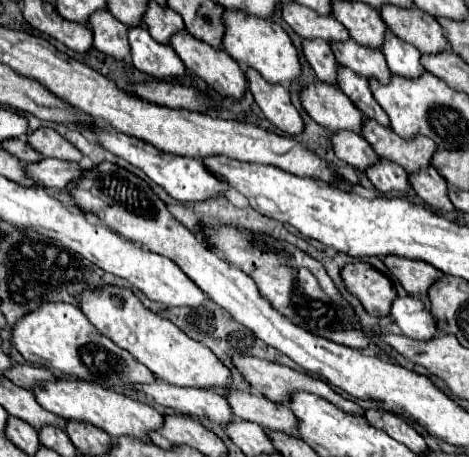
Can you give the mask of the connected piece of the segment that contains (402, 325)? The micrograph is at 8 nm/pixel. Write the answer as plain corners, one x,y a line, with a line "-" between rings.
396,297
390,307
390,317
396,327
410,339
430,339
430,335
438,333
432,315
416,297

